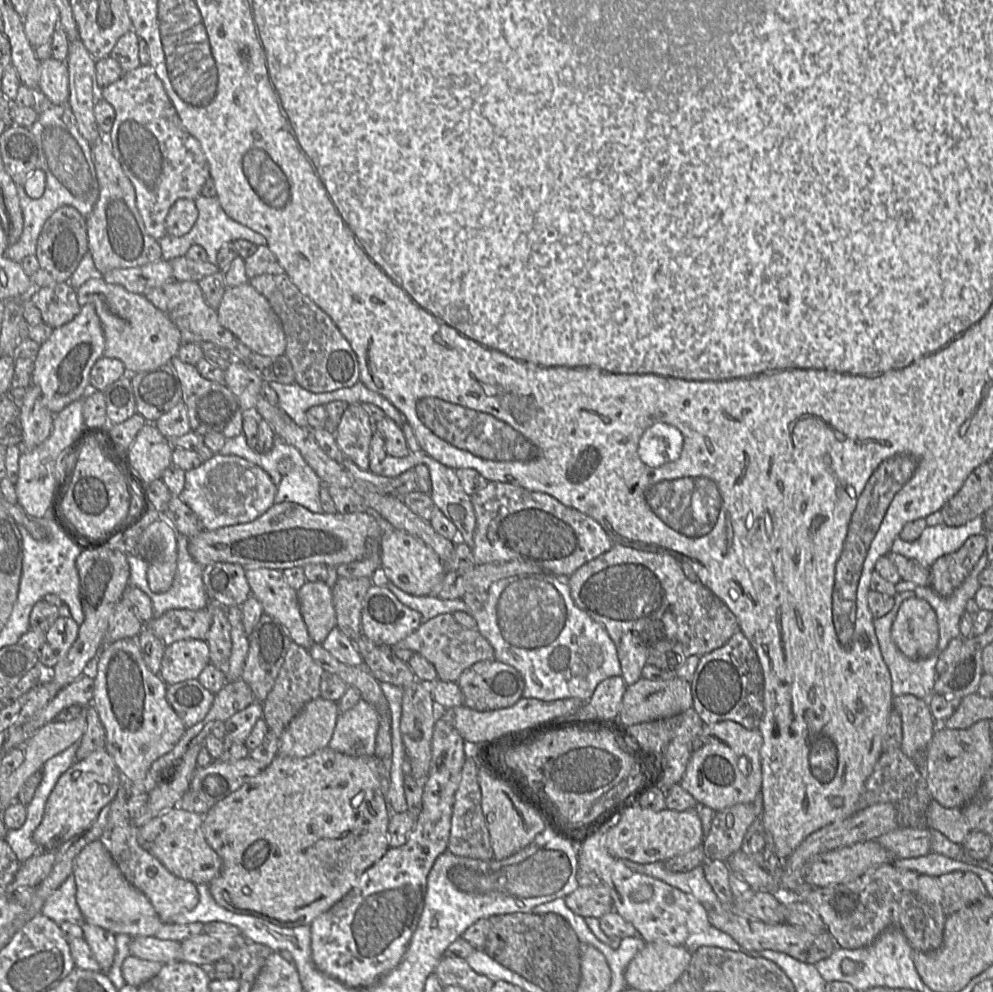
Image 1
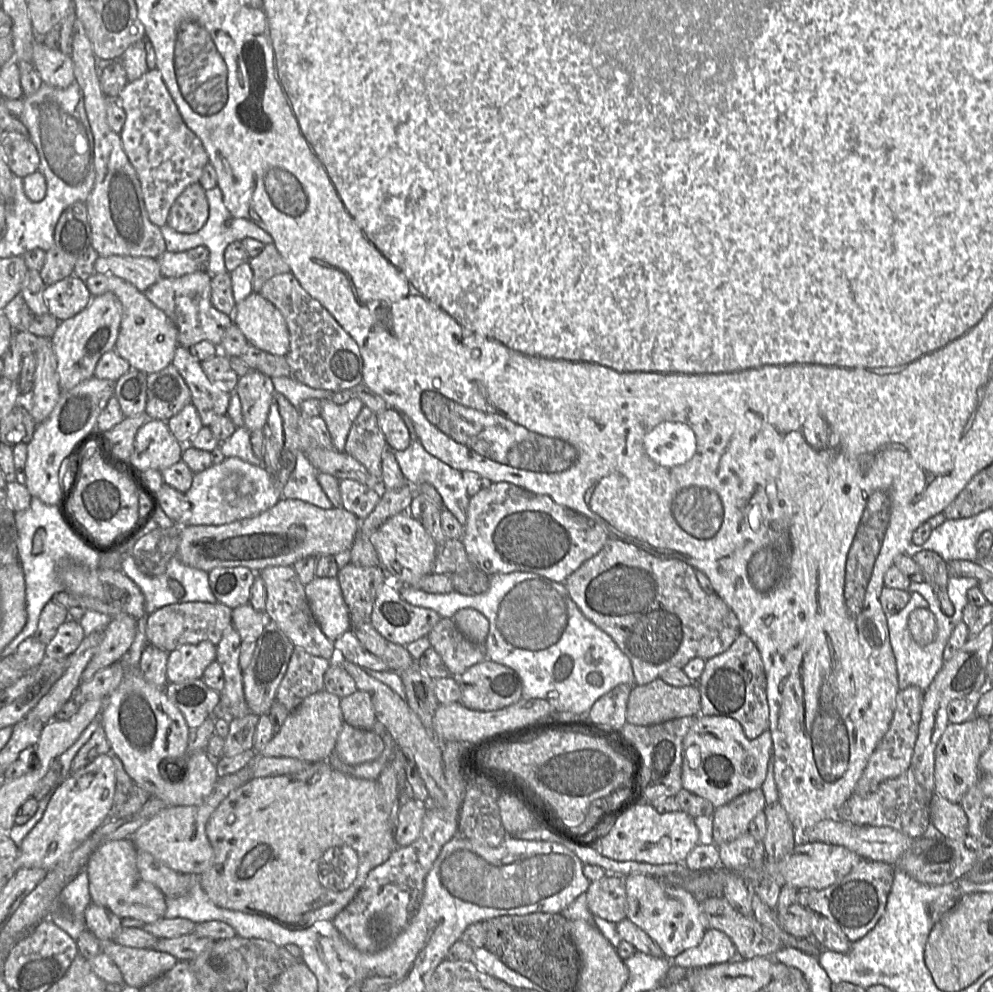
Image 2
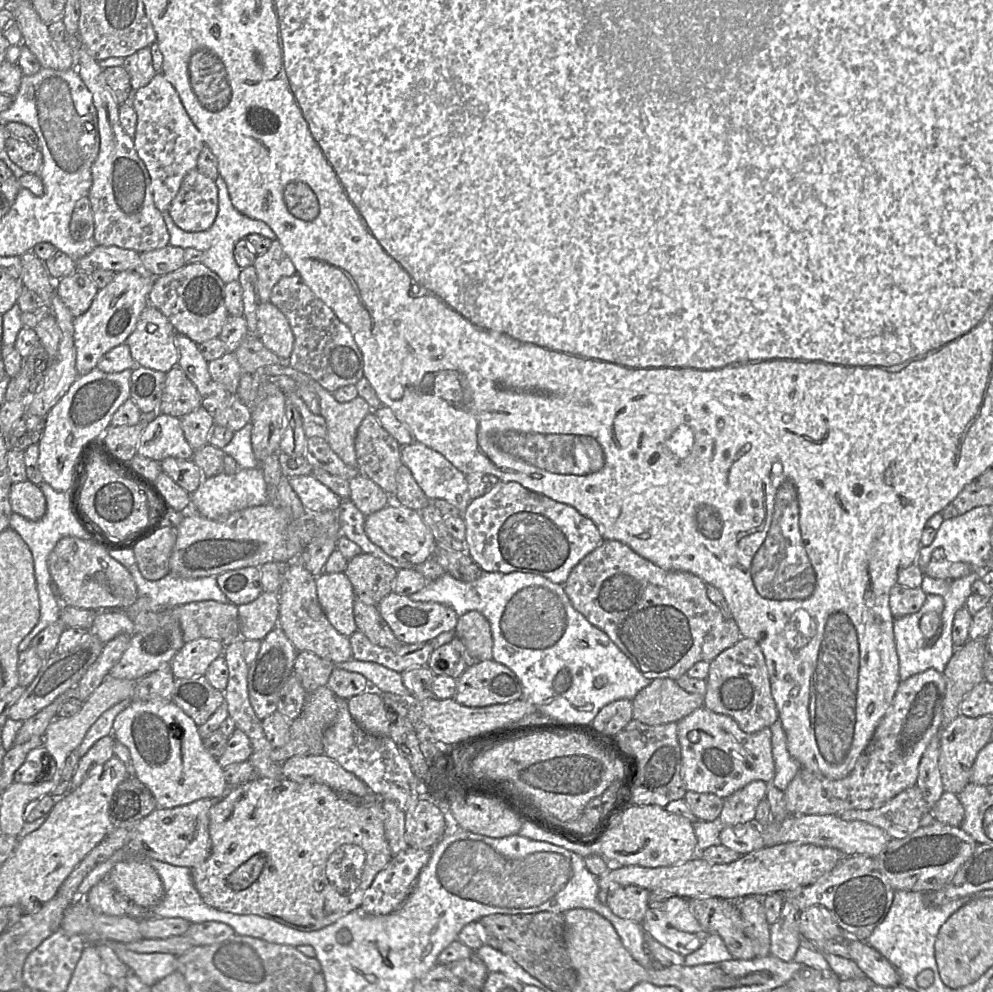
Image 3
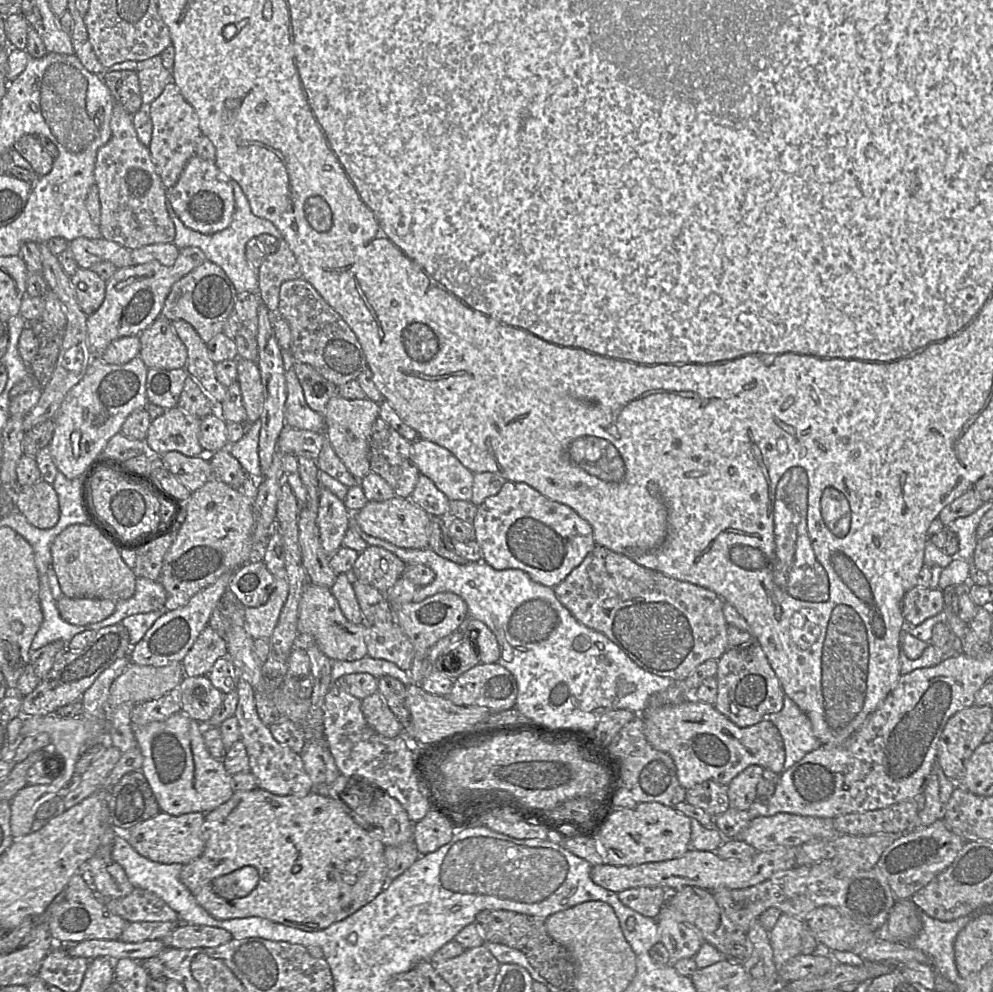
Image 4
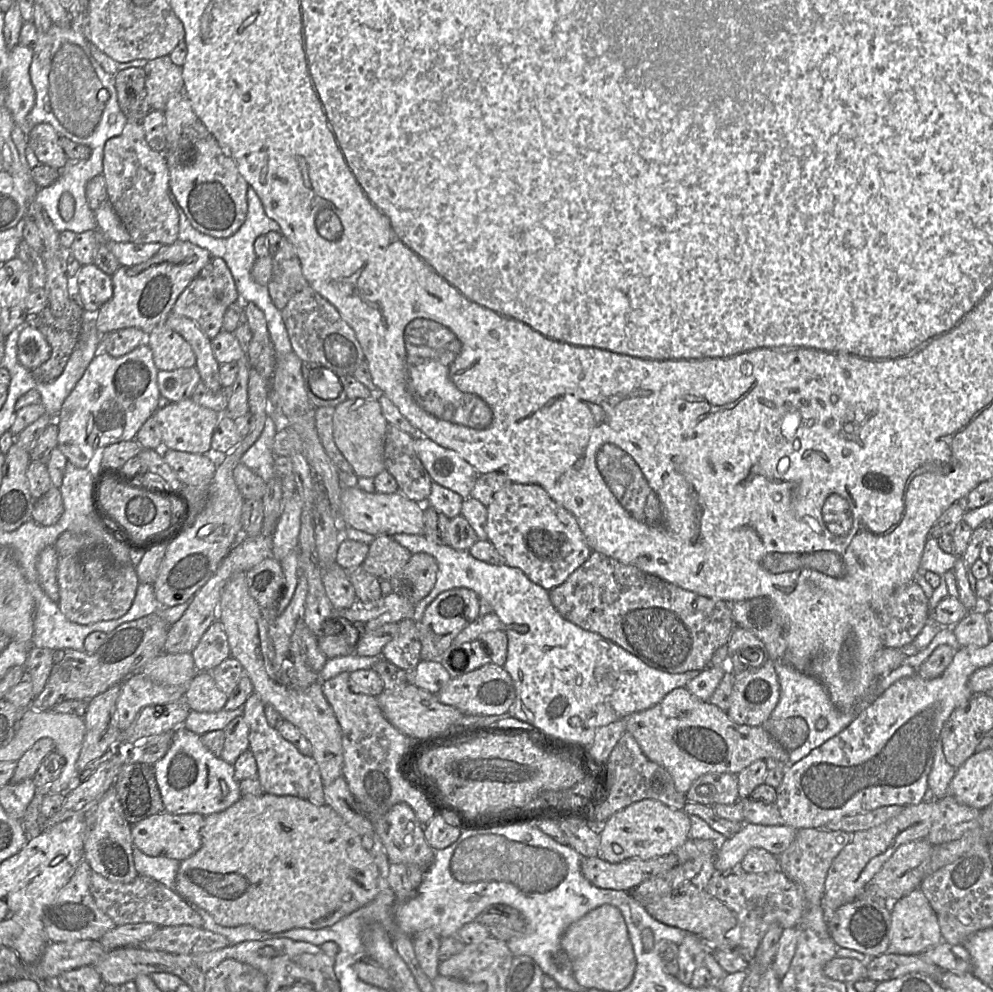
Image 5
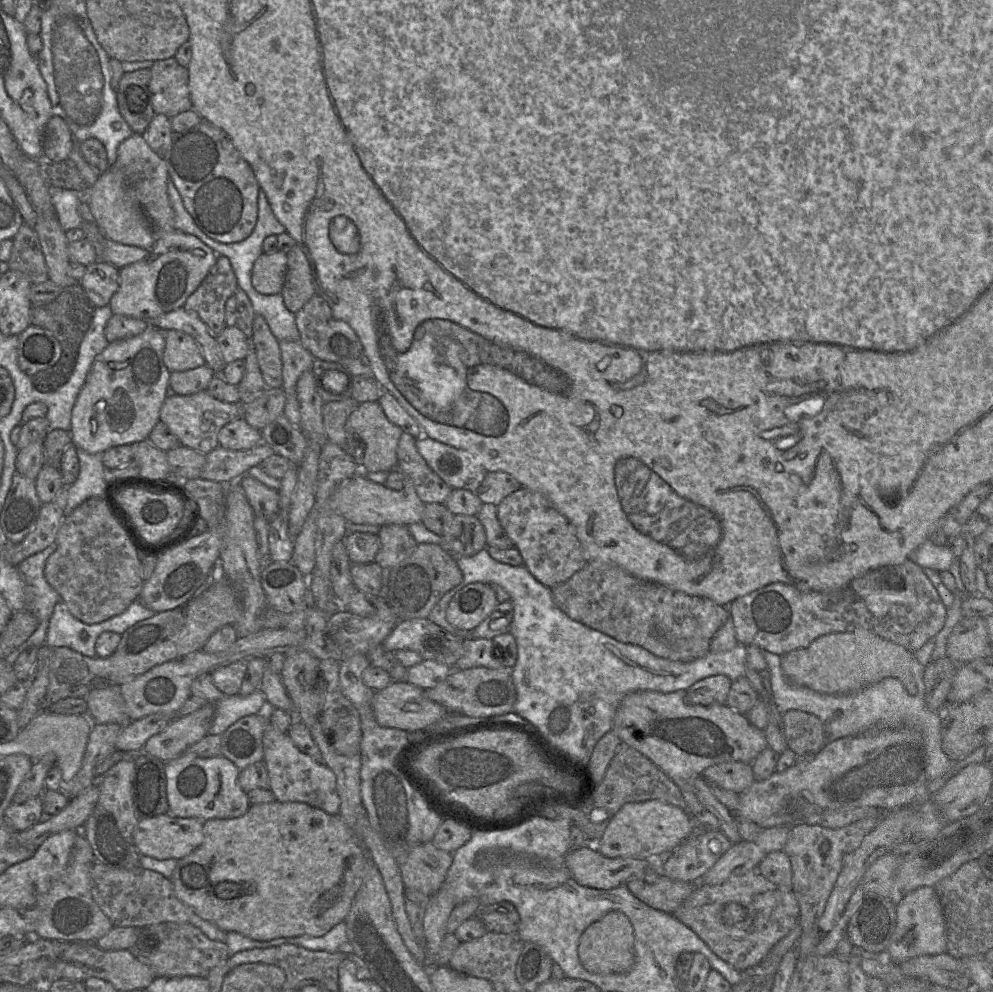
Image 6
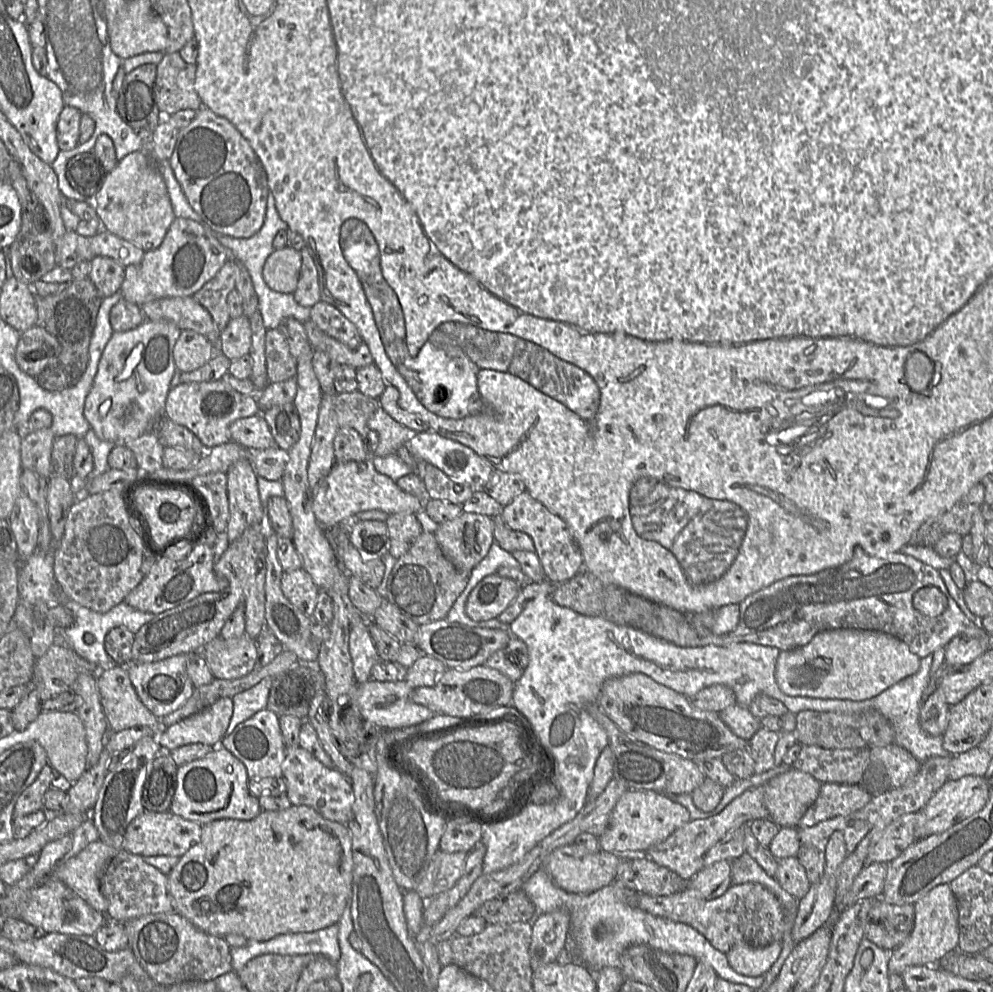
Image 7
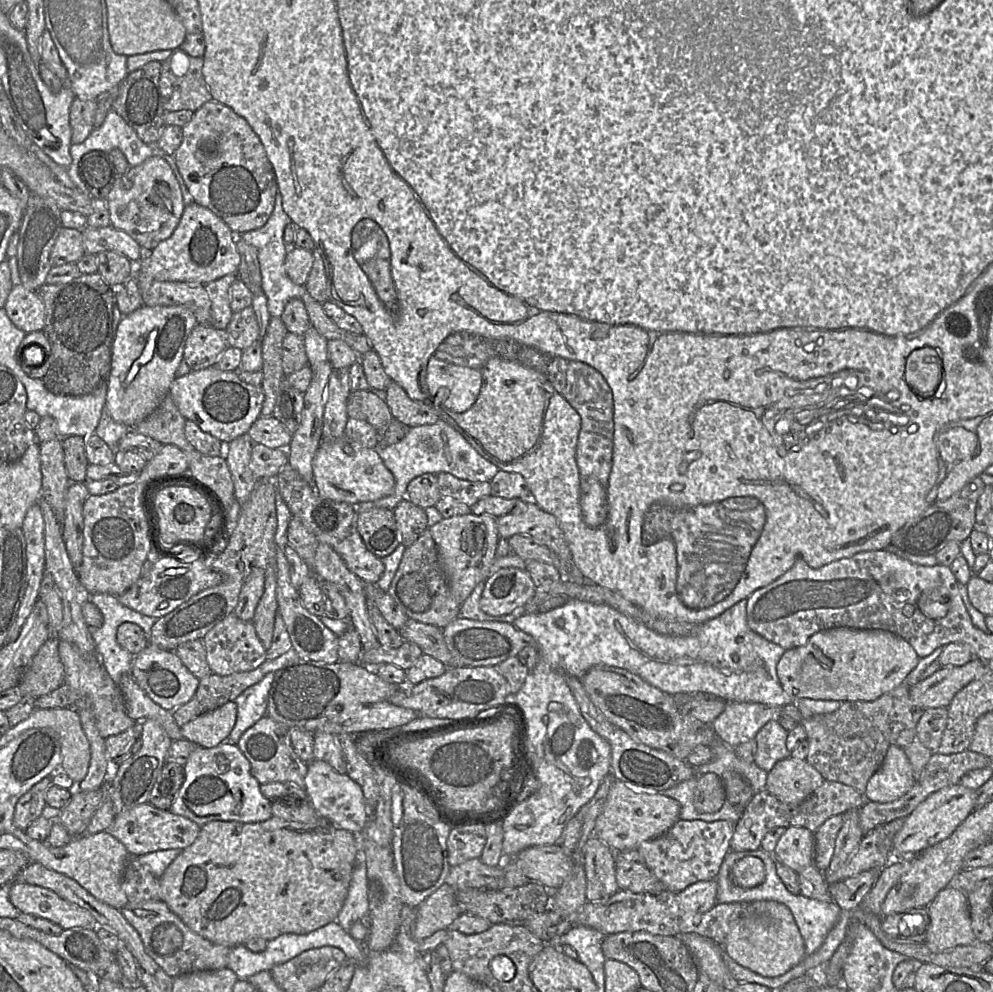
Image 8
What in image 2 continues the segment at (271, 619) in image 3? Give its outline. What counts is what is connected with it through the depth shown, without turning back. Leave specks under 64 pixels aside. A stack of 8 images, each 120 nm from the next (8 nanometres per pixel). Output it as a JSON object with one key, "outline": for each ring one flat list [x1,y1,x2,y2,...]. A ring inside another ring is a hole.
{"outline":[[249,602,232,609,232,626,239,633,242,641,254,641,262,634,271,621,265,611,255,610]]}

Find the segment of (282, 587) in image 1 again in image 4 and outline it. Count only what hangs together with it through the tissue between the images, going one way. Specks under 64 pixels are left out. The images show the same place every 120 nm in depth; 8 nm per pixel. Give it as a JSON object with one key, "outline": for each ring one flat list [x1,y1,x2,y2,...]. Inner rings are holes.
{"outline":[[308,582,298,608,298,634,309,634,319,649,332,661,356,661,367,656,366,623,353,624,346,619,330,589]]}

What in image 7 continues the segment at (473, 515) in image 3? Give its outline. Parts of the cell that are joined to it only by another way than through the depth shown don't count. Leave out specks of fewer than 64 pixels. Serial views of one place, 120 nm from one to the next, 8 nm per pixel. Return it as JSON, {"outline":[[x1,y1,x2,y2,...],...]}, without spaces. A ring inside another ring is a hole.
{"outline":[[526,490,503,507,501,516,512,530,528,534,534,543,546,579,553,584,561,584,573,578,584,566,580,548,573,538,566,522,550,512,541,502,535,500]]}

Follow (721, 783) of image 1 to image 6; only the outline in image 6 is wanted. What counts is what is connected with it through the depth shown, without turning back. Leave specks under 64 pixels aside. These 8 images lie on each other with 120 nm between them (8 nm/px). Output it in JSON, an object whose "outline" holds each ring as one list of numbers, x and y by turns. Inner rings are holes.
{"outline":[[686,691,627,694,617,708,612,730,622,742,647,757,678,786,686,809,694,815,705,809,691,789,691,780,701,776,705,769,723,762,752,763,767,747,763,730,754,727,745,714,727,705,692,704,686,699]]}

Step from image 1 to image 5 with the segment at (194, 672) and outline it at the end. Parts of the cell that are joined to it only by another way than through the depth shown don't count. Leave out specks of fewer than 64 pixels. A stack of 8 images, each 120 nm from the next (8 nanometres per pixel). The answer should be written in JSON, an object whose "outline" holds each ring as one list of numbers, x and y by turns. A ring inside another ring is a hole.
{"outline":[[214,621,191,652,197,672,211,672,230,656,230,648,223,625]]}

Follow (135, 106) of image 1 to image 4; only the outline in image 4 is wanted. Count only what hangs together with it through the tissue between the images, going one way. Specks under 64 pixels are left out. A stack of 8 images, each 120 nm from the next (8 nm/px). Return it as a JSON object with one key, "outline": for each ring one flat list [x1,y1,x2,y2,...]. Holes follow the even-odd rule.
{"outline":[[174,83,167,84,159,97,150,105,142,104,141,108,146,107,152,121,152,137,148,149,163,186,169,189,176,184,186,164,195,155,196,143,203,134,194,109]]}

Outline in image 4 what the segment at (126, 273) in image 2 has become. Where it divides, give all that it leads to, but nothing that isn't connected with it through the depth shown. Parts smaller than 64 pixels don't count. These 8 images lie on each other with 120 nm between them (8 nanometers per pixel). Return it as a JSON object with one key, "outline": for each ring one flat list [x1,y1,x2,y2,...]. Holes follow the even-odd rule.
{"outline":[[78,237,69,242,68,249,72,252,78,267,82,269,90,269,103,261,110,262,117,268,133,265,129,249,103,237,99,239]]}

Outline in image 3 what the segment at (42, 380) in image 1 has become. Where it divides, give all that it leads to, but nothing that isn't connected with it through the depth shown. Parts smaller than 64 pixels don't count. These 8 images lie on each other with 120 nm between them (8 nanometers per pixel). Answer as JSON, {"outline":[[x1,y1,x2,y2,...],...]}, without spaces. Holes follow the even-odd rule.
{"outline":[[131,271,116,273,114,279,98,291,88,310,73,319,76,370,79,376,96,368,108,351,126,342,142,311,149,305,148,295,156,277]]}

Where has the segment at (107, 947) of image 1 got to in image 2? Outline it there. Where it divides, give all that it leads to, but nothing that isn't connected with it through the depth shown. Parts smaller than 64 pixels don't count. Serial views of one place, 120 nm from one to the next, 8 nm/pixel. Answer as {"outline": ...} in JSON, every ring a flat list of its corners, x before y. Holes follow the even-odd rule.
{"outline":[[90,903,83,914,86,930,98,940,111,940,120,929,122,919,103,906]]}

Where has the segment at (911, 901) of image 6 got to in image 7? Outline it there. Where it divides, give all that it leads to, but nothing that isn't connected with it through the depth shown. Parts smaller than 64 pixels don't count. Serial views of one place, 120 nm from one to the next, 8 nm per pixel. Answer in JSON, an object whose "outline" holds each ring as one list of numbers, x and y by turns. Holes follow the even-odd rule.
{"outline":[[949,884,934,887,913,906,913,930,901,946,891,951,889,975,901,975,909,966,935,965,958,946,958,908]]}

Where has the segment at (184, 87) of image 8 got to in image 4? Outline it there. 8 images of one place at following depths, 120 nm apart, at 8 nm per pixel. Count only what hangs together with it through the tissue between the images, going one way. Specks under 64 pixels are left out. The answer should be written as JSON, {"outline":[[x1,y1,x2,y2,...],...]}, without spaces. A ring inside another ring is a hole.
{"outline":[[161,55,139,61,135,71,144,105,150,105,160,96,167,84,173,83,172,72,163,66]]}

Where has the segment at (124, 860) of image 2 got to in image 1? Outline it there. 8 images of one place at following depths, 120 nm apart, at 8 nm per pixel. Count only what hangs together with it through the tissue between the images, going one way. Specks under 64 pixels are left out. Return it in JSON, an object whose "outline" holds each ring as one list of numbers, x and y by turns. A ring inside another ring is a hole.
{"outline":[[98,840,87,844,76,856,72,875,76,883,76,901,87,923,104,928,114,935,155,936,163,922,150,900,132,886,104,845]]}

